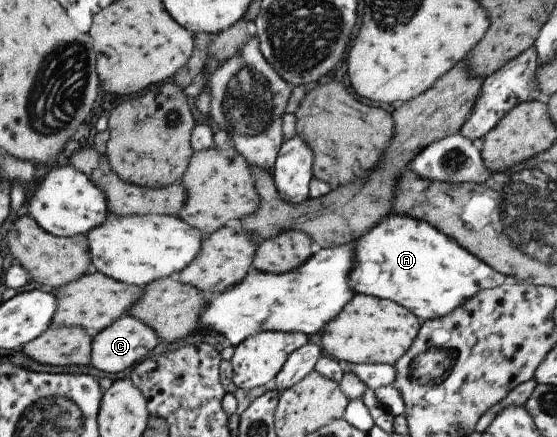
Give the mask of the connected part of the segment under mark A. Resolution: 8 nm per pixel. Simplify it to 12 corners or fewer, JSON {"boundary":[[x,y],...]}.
{"boundary":[[408,215],[351,245],[350,289],[420,322],[507,279]]}

